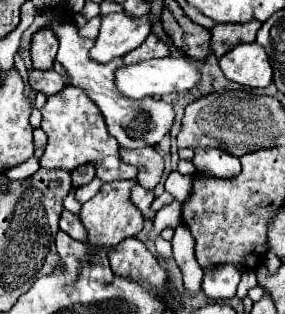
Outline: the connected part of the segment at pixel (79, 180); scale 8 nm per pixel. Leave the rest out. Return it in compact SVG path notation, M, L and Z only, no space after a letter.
M78 166L76 170L72 170L72 184L74 186L84 186L94 178L94 170L92 166Z

